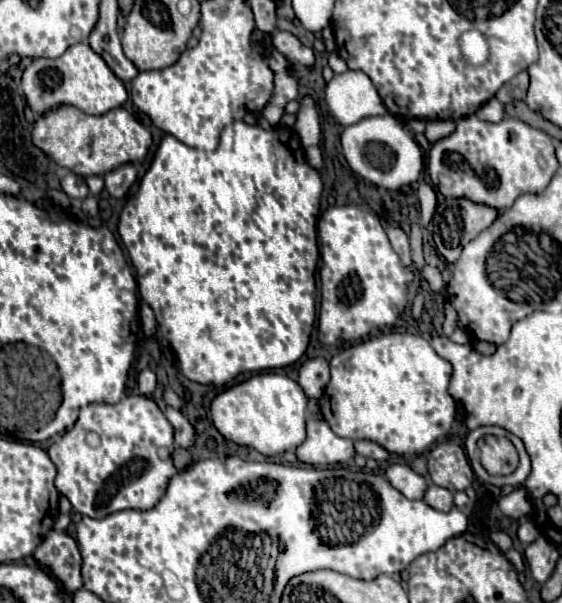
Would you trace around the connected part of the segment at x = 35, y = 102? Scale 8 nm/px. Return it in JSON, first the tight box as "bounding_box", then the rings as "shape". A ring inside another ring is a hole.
{"bounding_box":[20,43,128,115],"shape":[[[88,43],[70,45],[58,59],[34,59],[24,69],[20,87],[24,103],[36,115],[44,115],[48,109],[56,109],[60,105],[74,105],[88,115],[104,115],[128,99],[124,83],[108,69],[104,59]]]}

